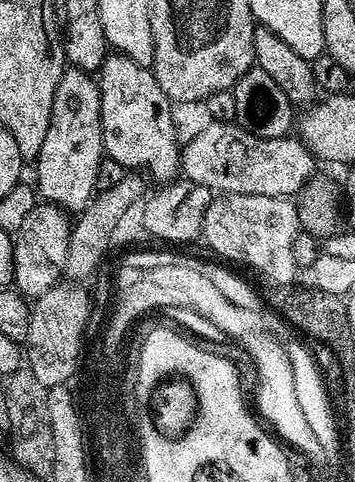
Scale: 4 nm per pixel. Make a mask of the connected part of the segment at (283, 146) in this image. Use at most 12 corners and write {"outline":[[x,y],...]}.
{"outline":[[207,125],[181,172],[215,194],[294,197],[317,172],[300,139]]}

